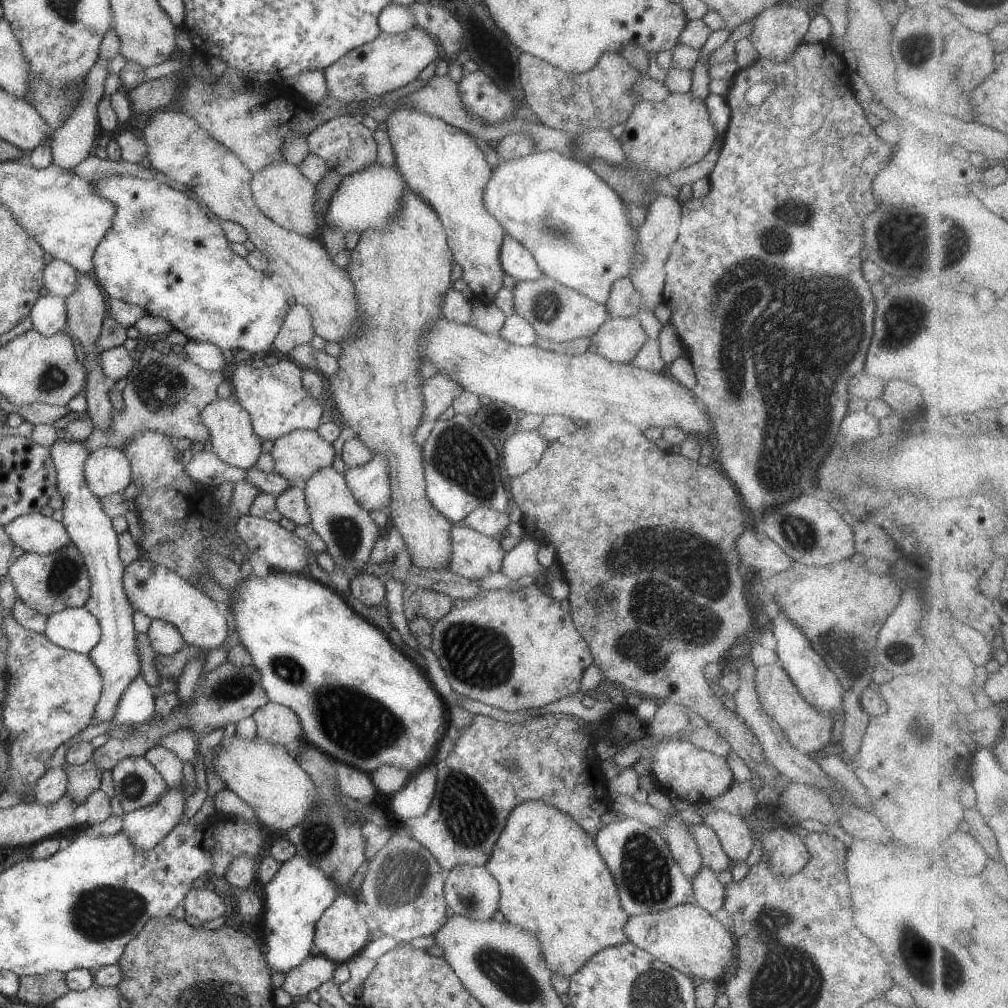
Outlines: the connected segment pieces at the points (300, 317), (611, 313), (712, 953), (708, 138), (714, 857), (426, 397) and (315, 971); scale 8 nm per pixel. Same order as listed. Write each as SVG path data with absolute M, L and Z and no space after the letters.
M295 303L283 318L283 324L273 340L273 348L281 354L289 354L293 346L311 342L313 334L309 312L302 305Z
M627 277L615 280L609 288L609 295L604 306L608 317L626 318L633 317L641 308L643 300L641 294L633 288Z
M691 900L667 910L631 916L625 922L623 932L630 944L651 954L662 964L678 970L688 979L721 981L724 978L723 968L731 962L735 953L731 931Z
M669 92L660 102L638 101L633 106L627 121L624 123L619 143L623 155L633 166L641 168L643 171L653 172L658 178L666 178L671 172L675 172L679 168L687 168L687 166L701 160L709 152L716 136L717 132L703 101L696 99L690 92Z
M691 823L688 824L688 831L701 855L703 867L710 868L716 874L731 867L731 862L723 852L715 831L709 825Z
M443 374L424 379L421 382L423 410L421 410L419 422L435 421L461 392L461 386Z
M321 954L308 955L298 966L291 968L285 976L282 988L291 997L306 996L321 984L332 979L337 964Z

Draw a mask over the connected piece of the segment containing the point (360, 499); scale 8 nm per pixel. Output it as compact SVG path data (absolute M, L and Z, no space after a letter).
M379 452L372 454L366 464L345 469L344 480L353 498L365 511L387 511L391 499L389 464Z

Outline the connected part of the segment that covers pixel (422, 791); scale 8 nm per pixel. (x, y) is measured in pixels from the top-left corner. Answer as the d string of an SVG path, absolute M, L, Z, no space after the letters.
M431 763L413 775L391 794L391 810L395 816L395 824L421 816L429 808L435 787L435 767Z

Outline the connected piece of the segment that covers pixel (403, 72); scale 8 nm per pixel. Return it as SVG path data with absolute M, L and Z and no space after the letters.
M381 30L373 40L345 52L322 72L328 96L342 102L359 103L371 97L390 93L412 82L415 76L437 59L437 40L423 30L387 34Z

